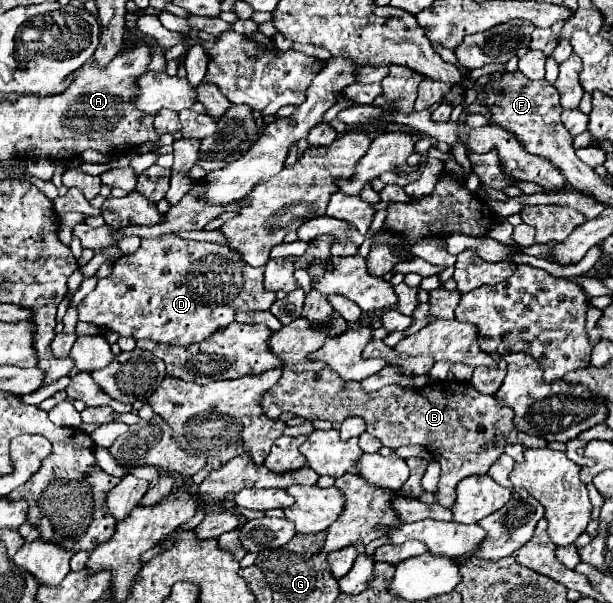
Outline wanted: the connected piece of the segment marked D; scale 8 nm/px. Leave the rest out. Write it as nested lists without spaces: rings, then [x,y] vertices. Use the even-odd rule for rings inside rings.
[[[175,234],[143,240],[137,252],[117,258],[113,274],[101,278],[95,290],[81,300],[77,306],[79,320],[93,322],[119,336],[189,346],[229,326],[239,310],[269,310],[277,296],[265,290],[263,268],[249,266],[243,262],[241,254],[235,254],[229,246],[223,256],[217,254],[223,248],[211,246],[221,244],[183,240]]]

